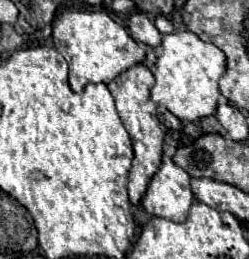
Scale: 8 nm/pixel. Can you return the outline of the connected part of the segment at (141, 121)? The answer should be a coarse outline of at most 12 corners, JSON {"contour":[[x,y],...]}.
{"contour":[[144,65],[108,89],[132,139],[128,195],[140,205],[160,167],[164,125]]}

